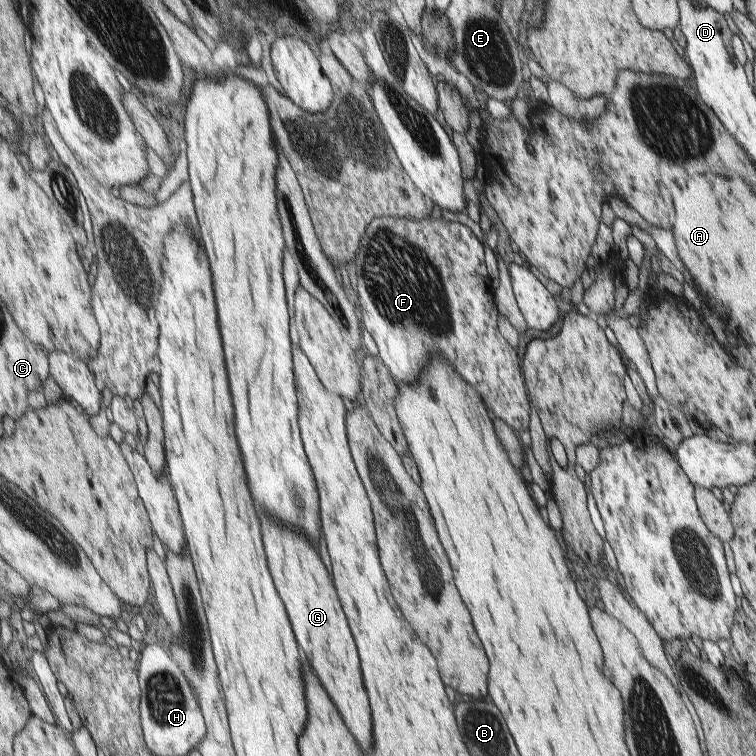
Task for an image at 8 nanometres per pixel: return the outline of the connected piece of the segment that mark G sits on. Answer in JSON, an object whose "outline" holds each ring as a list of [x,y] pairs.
{"outline":[[[265,518],[259,520],[261,522],[261,530],[265,530],[265,558],[269,558],[269,569],[273,570],[273,582],[277,582],[277,590],[281,590],[281,598],[285,598],[285,610],[289,610],[288,622],[293,622],[292,634],[297,634],[297,644],[300,646],[302,654],[307,658],[307,664],[311,666],[311,672],[317,676],[317,680],[328,694],[328,698],[335,704],[337,713],[344,722],[344,726],[353,730],[353,738],[357,738],[357,746],[361,746],[361,750],[365,750],[365,754],[371,750],[373,744],[373,736],[371,736],[371,714],[369,714],[369,704],[367,704],[367,696],[365,696],[365,688],[361,682],[361,674],[359,674],[359,660],[357,660],[357,652],[349,634],[349,628],[345,624],[345,616],[341,612],[341,606],[337,602],[333,584],[317,556],[317,552],[311,548],[308,539],[296,531],[285,530],[285,526],[281,528],[281,524],[271,522]]]}

